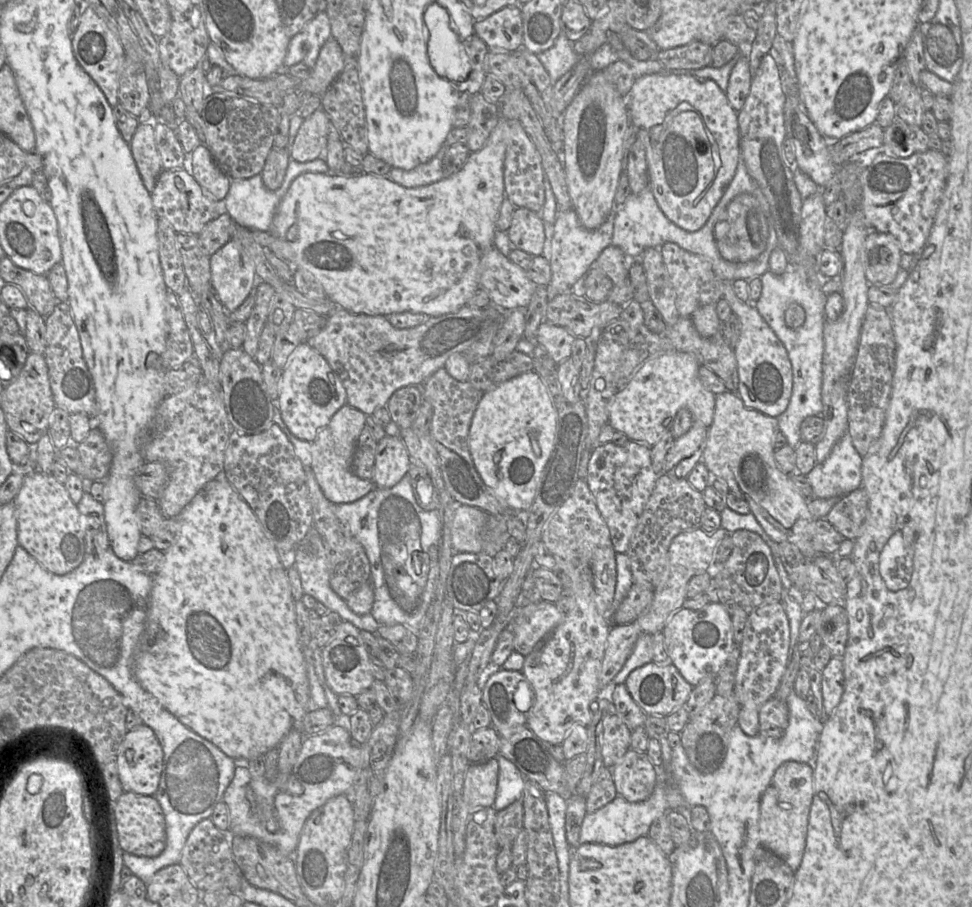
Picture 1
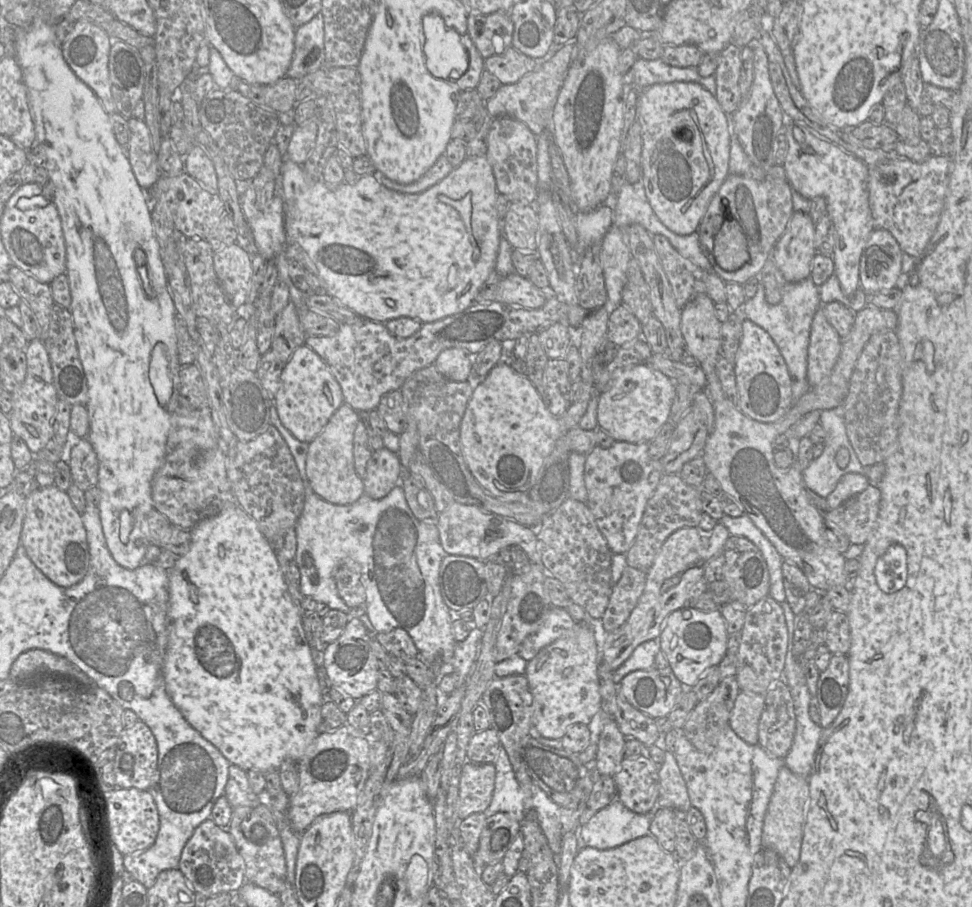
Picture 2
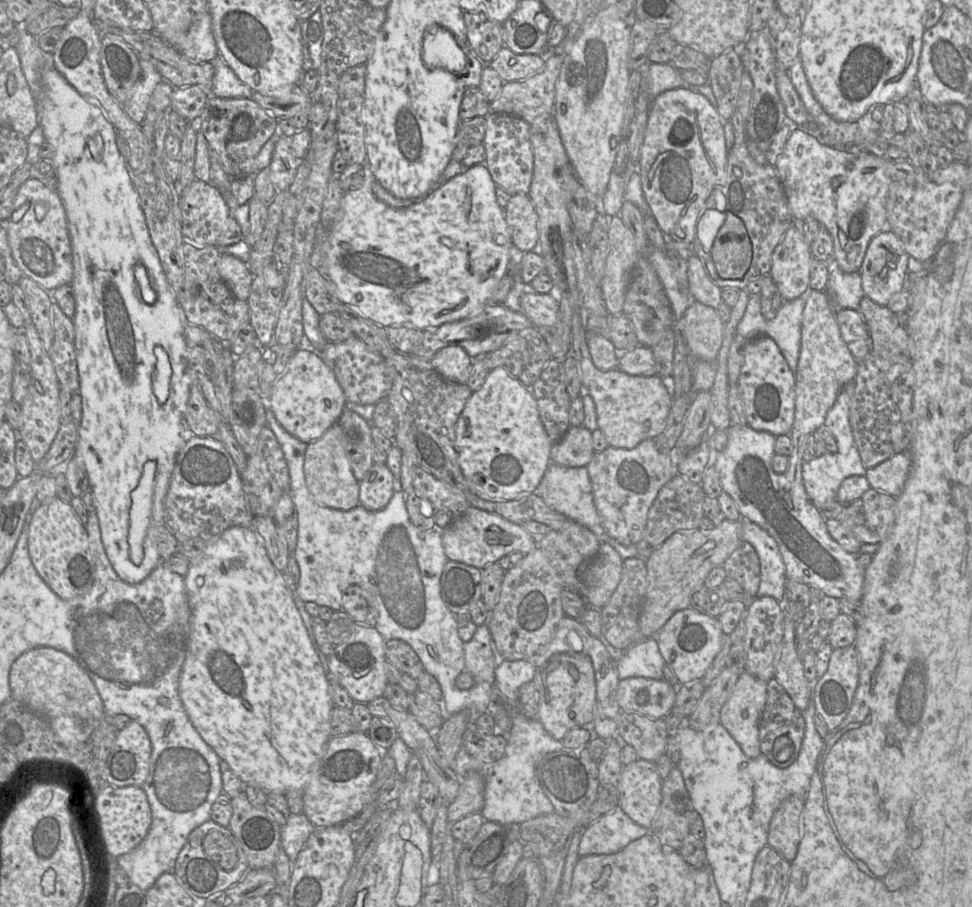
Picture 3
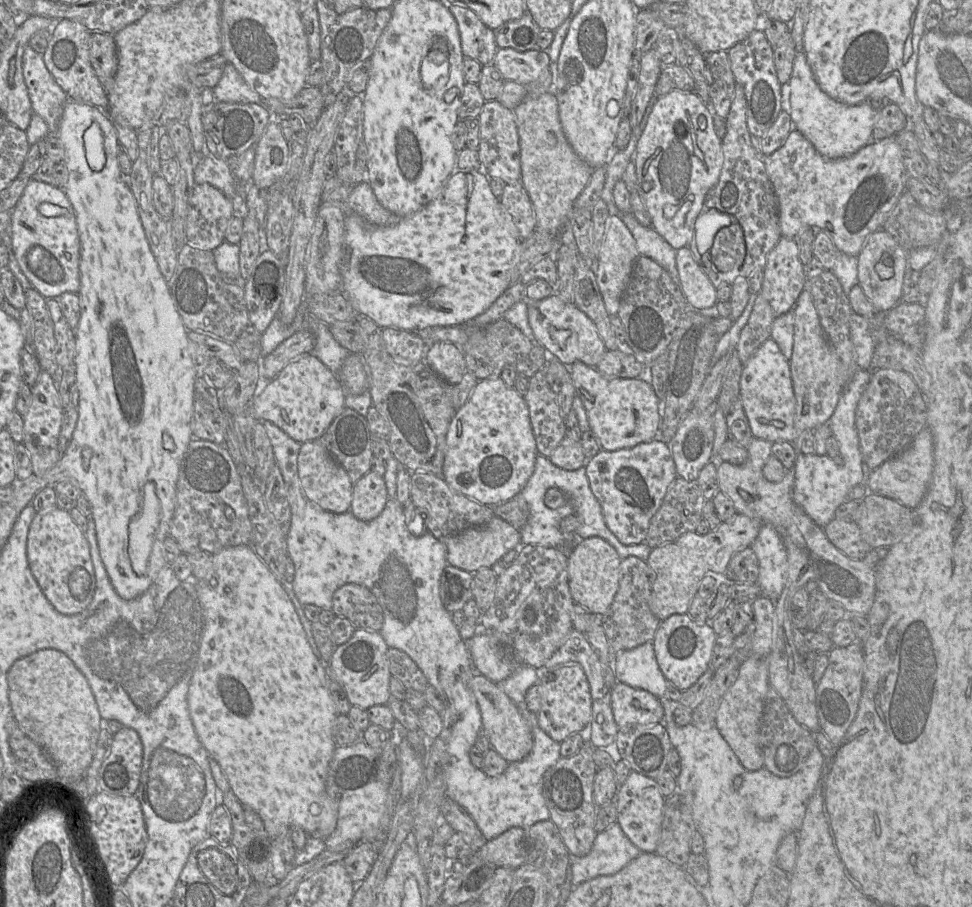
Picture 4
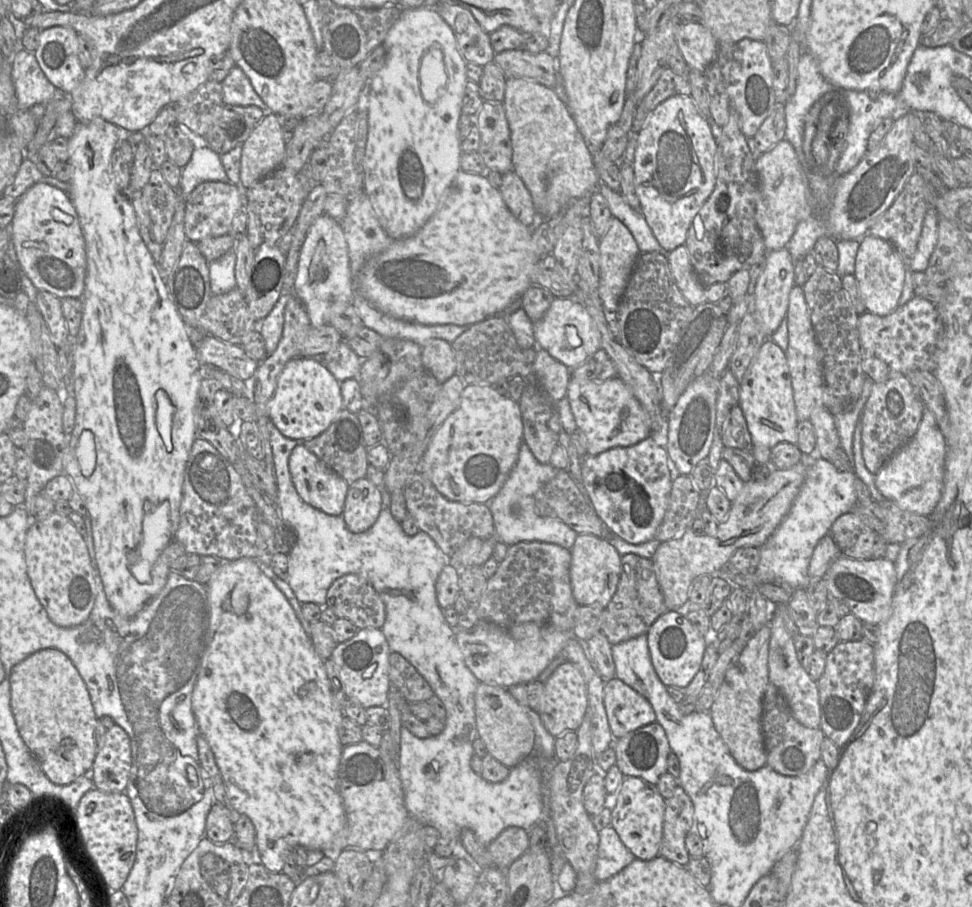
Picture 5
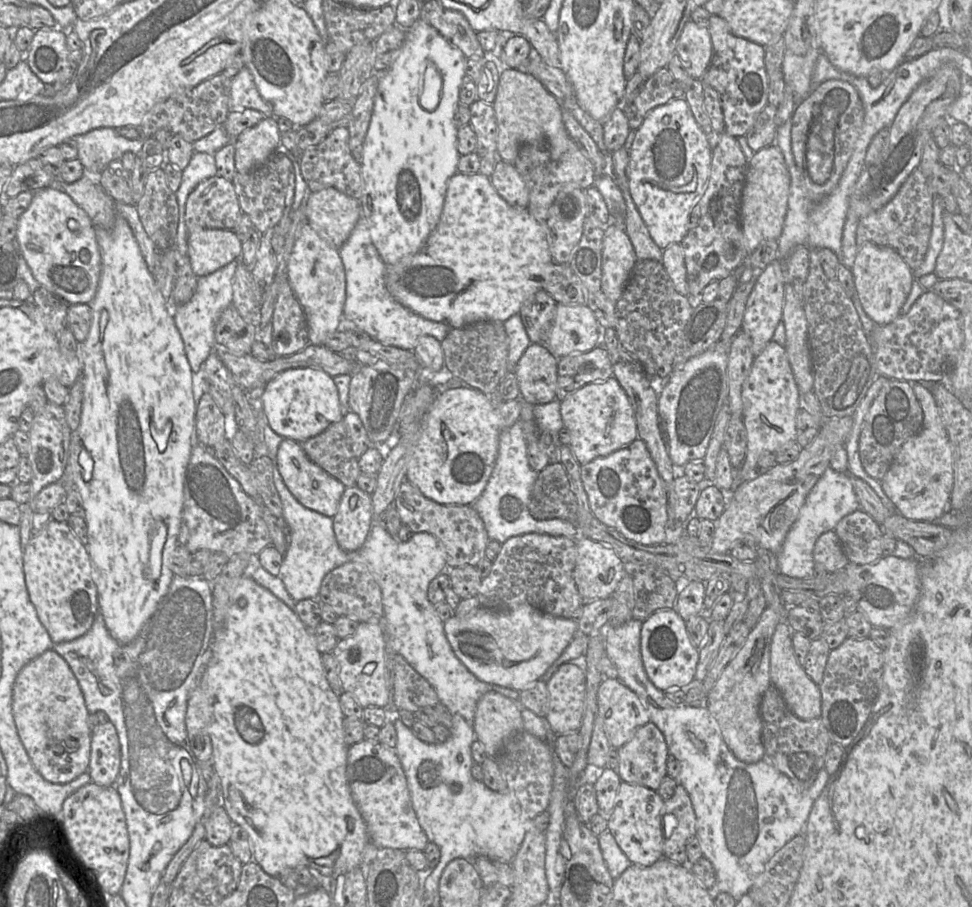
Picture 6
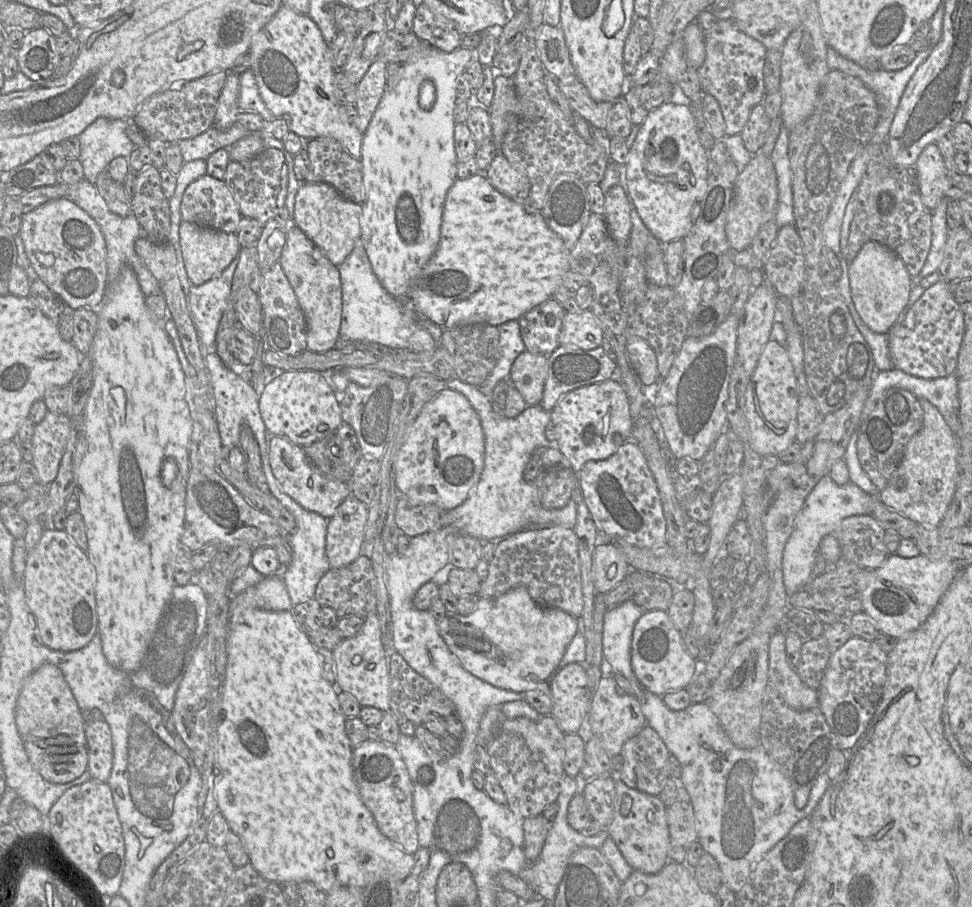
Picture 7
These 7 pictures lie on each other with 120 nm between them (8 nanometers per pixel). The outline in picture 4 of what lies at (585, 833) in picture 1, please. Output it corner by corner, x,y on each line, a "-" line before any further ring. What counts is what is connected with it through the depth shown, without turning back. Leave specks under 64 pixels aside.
615,822
594,840
592,849
584,856
570,854
571,882
574,887
598,876
614,875
642,853
625,835
621,826

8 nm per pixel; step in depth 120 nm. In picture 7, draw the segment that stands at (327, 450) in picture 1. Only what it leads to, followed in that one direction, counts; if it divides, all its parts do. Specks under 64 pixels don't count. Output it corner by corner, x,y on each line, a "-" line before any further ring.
271,436
268,445
270,466
282,490
305,509
325,519
331,518
352,492
348,483
322,472
308,459
301,446
291,443
287,438

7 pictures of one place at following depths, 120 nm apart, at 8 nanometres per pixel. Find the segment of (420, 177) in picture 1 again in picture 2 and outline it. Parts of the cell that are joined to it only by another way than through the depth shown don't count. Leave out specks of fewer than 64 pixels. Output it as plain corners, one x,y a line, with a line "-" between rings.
442,154
435,164
417,181
410,184
399,184
396,183
382,174
378,174
378,179
385,187
406,194
417,194
421,193
428,188
434,186
445,177
447,177
454,167
449,162
446,154

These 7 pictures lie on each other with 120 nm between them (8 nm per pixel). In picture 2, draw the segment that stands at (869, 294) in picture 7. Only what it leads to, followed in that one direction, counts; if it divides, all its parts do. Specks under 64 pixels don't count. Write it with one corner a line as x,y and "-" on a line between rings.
875,228
860,259
860,287
867,294
896,287
902,273
903,251
893,235

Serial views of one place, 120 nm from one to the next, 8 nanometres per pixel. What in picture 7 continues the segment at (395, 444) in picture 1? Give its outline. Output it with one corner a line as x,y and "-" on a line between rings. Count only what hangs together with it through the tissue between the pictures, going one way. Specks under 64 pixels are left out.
350,494
328,519
325,549
330,568
352,563
364,551
368,507

